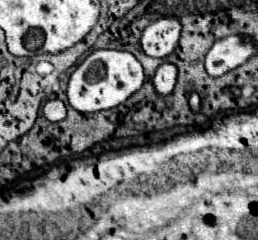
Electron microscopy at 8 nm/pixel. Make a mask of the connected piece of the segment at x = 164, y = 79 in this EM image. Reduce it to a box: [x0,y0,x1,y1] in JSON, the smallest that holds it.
[152,62,178,96]

